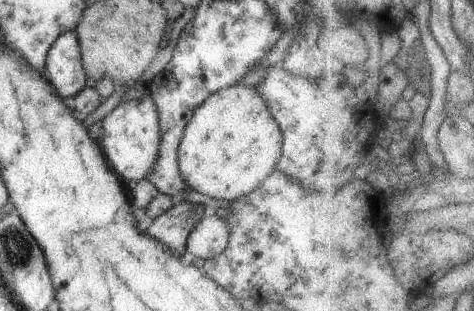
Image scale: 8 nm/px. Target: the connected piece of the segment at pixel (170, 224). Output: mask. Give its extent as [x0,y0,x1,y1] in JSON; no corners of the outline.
[142,200,208,257]

